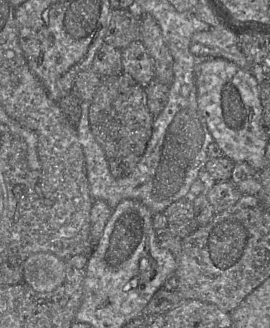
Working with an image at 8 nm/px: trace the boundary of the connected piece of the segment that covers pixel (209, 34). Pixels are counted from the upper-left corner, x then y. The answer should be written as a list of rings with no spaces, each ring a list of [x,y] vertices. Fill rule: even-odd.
[[[221,24],[208,31],[194,33],[190,51],[199,58],[223,58],[244,70],[253,70],[239,47],[238,36]]]

